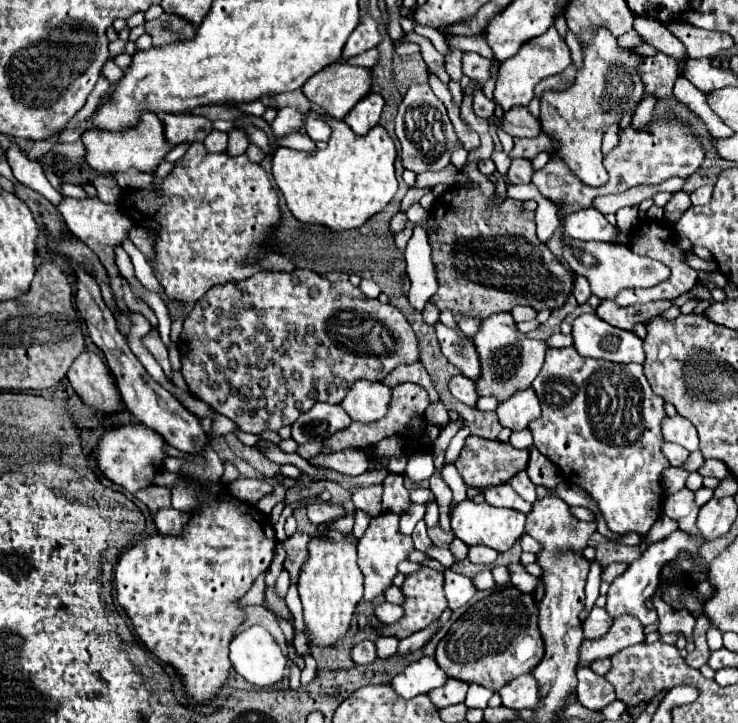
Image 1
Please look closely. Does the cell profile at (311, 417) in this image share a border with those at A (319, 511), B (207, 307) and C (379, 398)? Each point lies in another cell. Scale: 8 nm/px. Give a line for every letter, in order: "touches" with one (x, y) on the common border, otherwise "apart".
A: apart
B: touches (312, 406)
C: touches (345, 411)

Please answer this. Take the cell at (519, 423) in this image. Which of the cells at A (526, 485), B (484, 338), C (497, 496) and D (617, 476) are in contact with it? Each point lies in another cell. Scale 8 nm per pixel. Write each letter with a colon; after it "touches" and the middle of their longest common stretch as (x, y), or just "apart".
A: apart
B: touches (515, 392)
C: apart
D: touches (539, 404)

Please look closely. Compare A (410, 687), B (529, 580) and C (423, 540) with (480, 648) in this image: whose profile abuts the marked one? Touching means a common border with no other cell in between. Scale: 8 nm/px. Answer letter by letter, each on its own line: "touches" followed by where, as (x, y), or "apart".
A: touches (439, 666)
B: touches (520, 590)
C: apart

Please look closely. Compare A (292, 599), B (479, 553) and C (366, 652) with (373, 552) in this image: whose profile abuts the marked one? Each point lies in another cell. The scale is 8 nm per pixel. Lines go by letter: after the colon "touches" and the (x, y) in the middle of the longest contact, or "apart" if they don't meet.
A: apart
B: apart
C: apart

